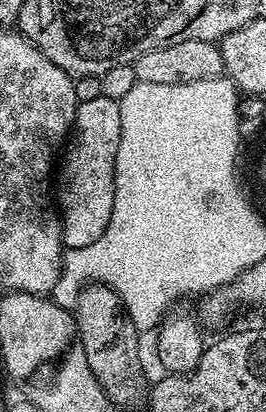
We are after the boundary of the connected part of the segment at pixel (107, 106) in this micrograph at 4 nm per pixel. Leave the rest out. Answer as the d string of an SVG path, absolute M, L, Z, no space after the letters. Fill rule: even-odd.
M94 94L90 100L82 99L78 103L69 153L67 148L65 161L63 156L55 180L61 242L65 248L91 246L91 242L99 242L99 238L103 238L103 230L107 230L107 222L111 222L111 210L115 206L115 158L119 154L120 137L121 106L118 101Z

